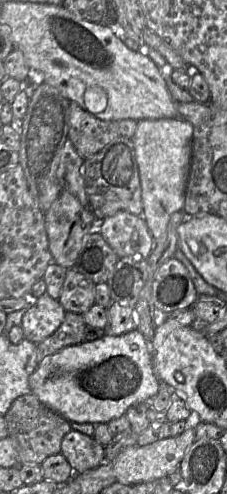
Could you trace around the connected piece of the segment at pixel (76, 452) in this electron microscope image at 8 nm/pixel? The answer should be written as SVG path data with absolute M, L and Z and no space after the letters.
M75 430L63 437L60 454L72 467L73 476L94 469L106 461L104 446L93 437Z

